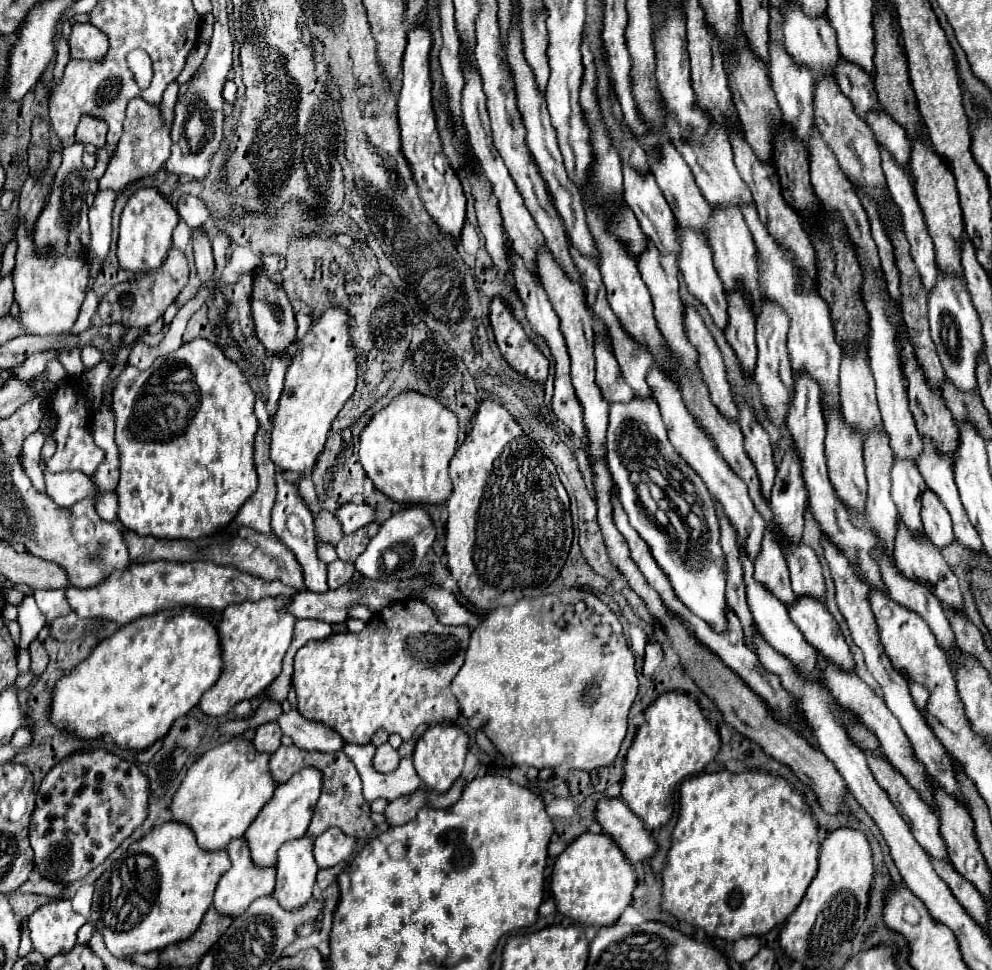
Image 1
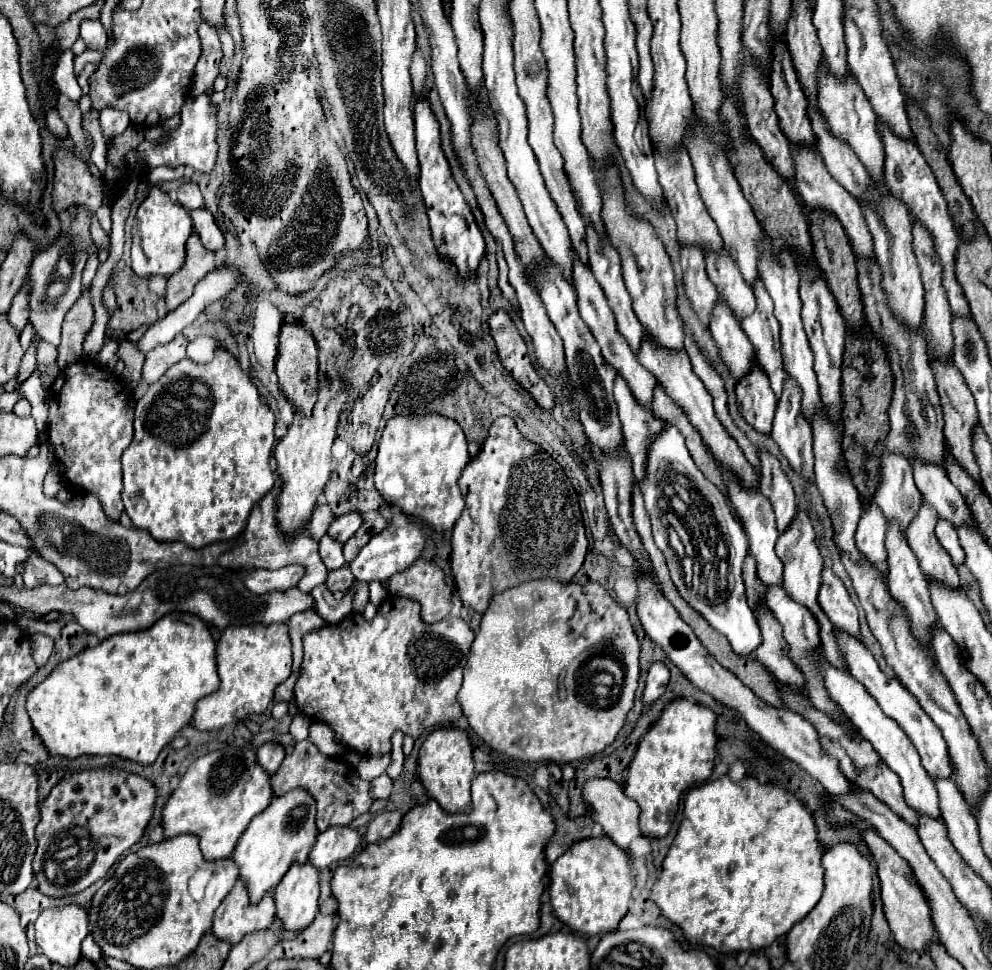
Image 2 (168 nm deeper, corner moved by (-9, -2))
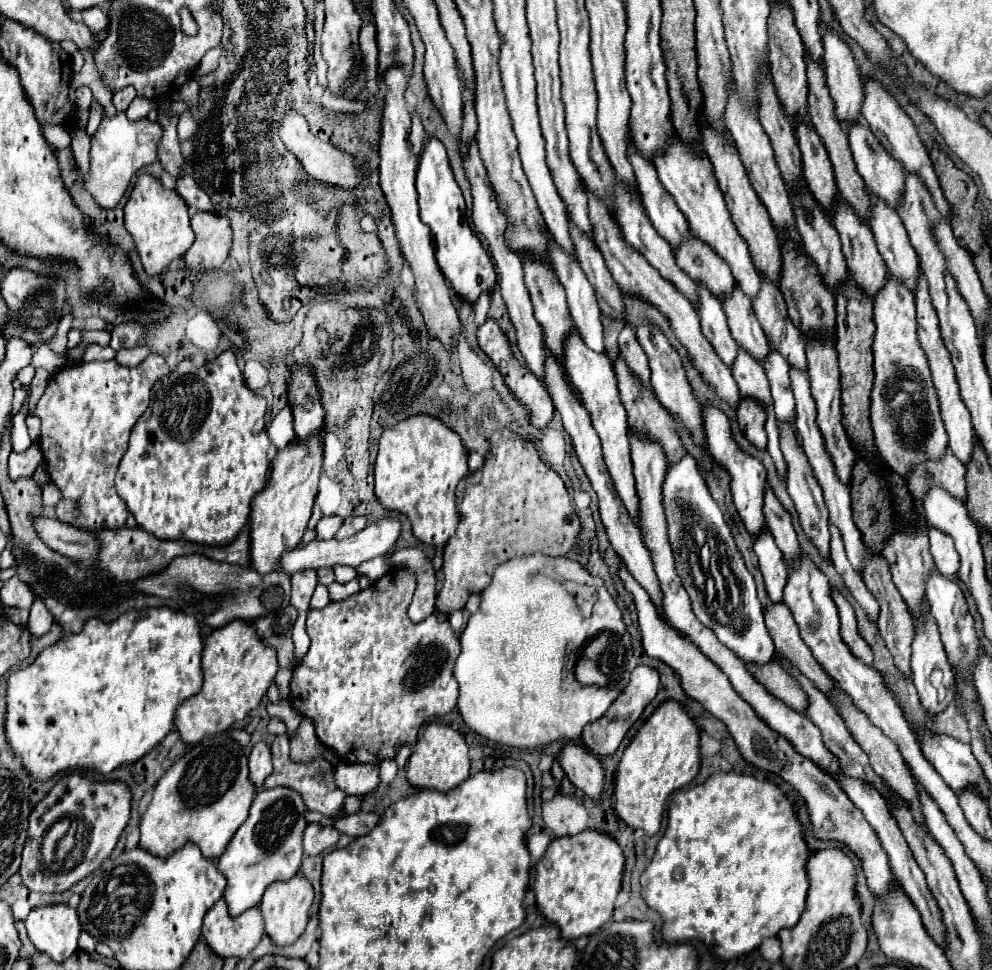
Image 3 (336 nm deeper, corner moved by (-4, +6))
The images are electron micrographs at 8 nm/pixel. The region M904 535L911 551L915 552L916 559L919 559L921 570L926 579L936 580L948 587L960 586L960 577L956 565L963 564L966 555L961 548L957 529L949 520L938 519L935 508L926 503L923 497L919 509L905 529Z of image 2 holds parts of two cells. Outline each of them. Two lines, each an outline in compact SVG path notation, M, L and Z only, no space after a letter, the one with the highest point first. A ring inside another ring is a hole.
M922 497L919 509L904 535L911 551L915 552L916 559L919 559L926 579L936 580L948 587L959 587L960 577L956 565L935 537L937 521L935 508Z
M938 519L935 527L935 537L941 546L947 550L948 556L951 556L951 561L954 565L964 563L965 551L961 548L961 543L958 538L957 529L949 520Z

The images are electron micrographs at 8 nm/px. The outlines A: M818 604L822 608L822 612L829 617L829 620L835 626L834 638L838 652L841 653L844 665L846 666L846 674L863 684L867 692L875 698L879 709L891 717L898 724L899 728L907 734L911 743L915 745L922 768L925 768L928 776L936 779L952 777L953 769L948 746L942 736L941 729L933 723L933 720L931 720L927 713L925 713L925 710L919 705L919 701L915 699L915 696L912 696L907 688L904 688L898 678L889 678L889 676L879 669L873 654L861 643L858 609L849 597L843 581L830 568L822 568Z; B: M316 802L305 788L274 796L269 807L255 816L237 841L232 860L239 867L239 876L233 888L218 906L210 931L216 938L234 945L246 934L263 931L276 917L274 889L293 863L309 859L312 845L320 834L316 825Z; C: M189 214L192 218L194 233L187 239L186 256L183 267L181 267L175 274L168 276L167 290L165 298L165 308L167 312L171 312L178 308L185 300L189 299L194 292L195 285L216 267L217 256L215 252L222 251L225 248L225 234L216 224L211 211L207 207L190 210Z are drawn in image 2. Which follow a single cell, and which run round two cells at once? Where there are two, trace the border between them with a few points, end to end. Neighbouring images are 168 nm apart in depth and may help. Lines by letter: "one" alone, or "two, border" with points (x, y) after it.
A: two, border (835, 627), (842, 628), (848, 634), (854, 635), (859, 639)
B: two, border (240, 876), (246, 884), (249, 900), (252, 903), (259, 901), (268, 890), (273, 890)
C: two, border (195, 231), (202, 244), (214, 253)

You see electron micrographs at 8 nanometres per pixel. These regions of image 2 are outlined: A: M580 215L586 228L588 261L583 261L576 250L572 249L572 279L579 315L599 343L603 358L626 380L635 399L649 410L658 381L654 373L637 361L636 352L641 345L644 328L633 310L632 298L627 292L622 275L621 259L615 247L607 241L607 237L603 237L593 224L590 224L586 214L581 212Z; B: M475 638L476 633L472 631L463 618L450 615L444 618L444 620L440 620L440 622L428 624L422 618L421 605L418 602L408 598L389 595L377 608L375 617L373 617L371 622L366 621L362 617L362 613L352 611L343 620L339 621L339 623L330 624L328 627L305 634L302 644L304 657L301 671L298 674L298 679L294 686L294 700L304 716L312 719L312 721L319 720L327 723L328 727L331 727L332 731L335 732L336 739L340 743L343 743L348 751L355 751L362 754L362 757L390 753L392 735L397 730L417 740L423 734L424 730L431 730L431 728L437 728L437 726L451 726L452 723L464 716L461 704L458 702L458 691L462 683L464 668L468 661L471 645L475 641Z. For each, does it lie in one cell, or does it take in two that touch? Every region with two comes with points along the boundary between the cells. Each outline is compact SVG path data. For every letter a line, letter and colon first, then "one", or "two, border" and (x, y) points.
A: two, border (587, 261), (613, 314), (616, 328), (623, 336), (627, 345), (635, 353)
B: one

